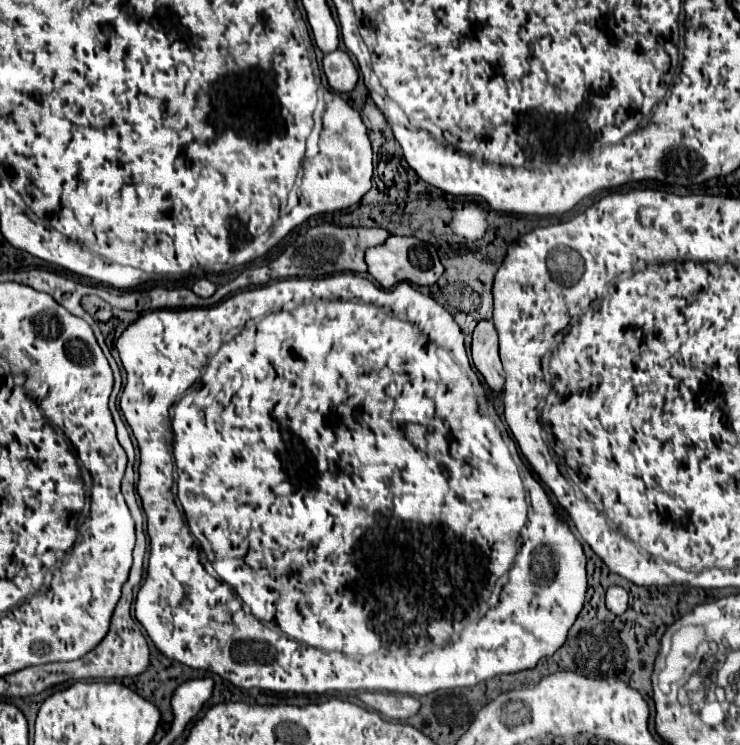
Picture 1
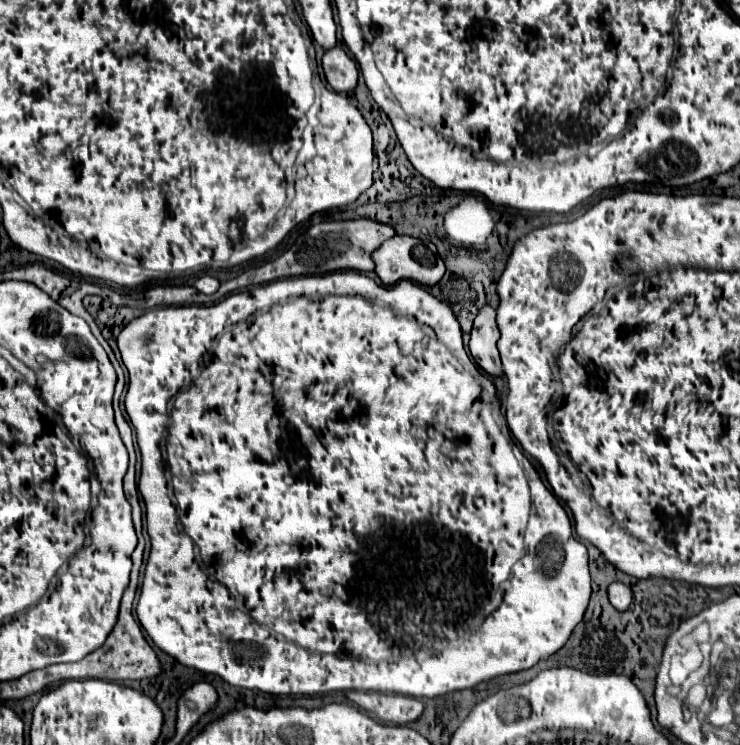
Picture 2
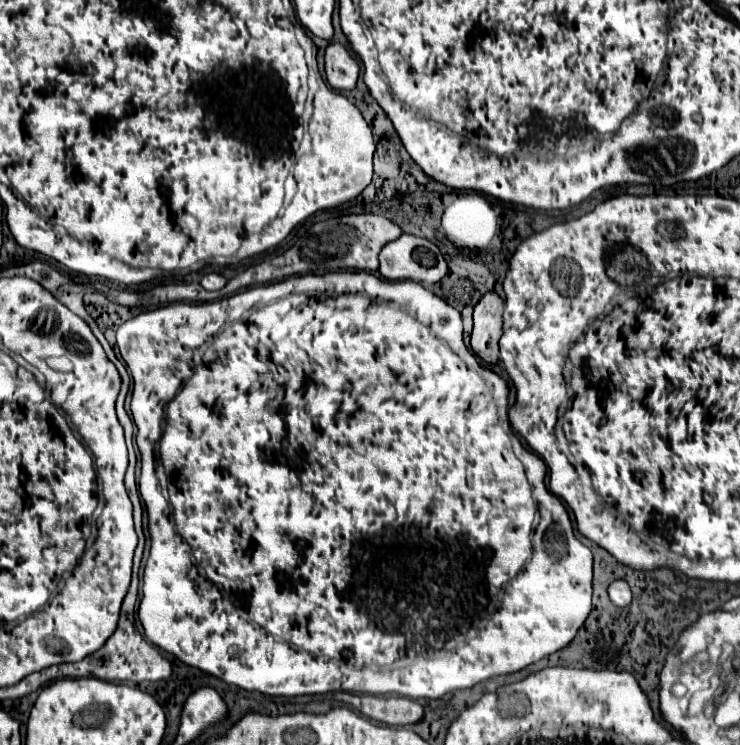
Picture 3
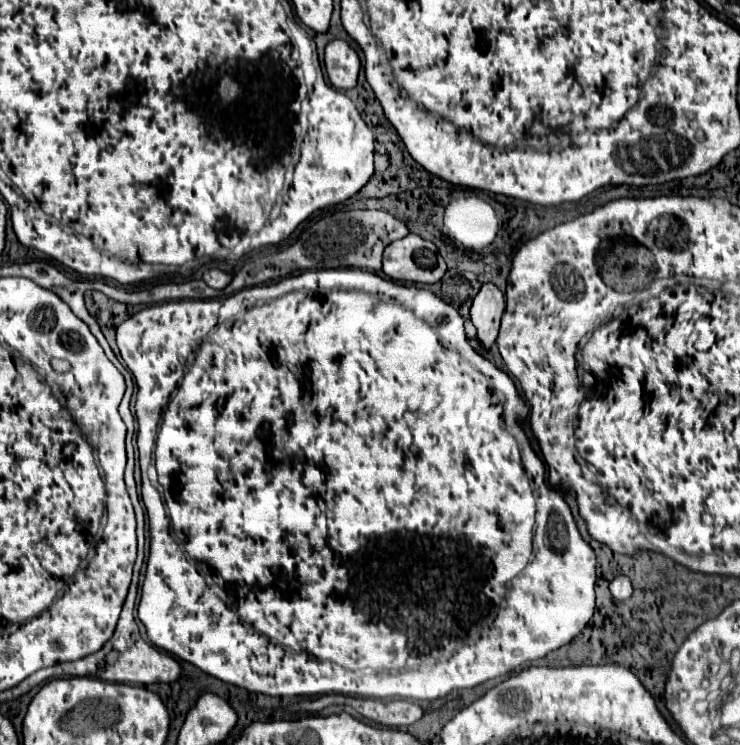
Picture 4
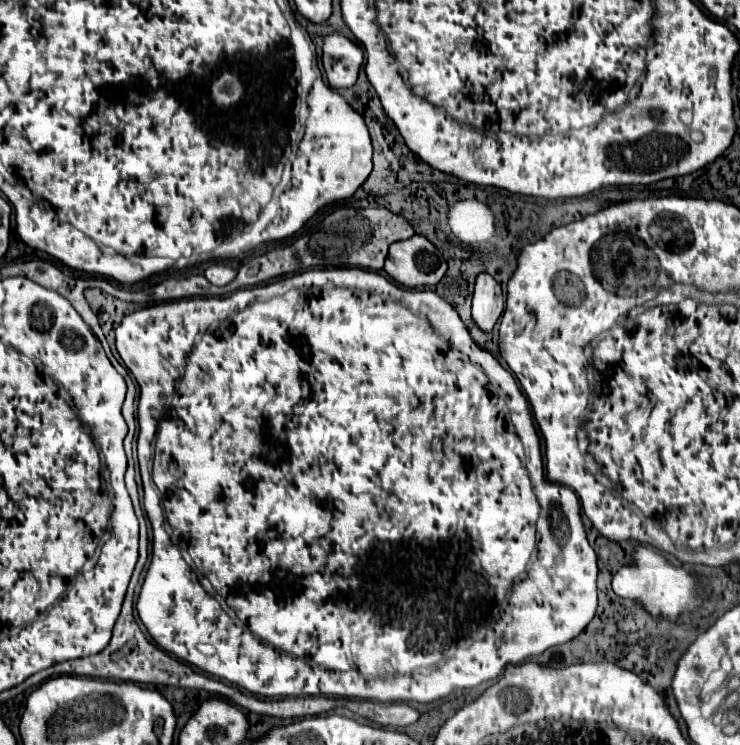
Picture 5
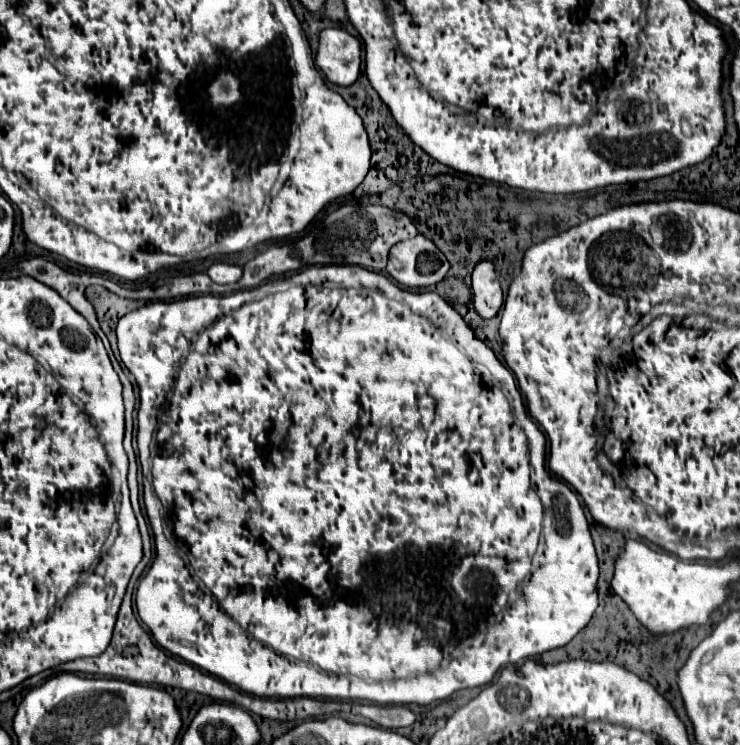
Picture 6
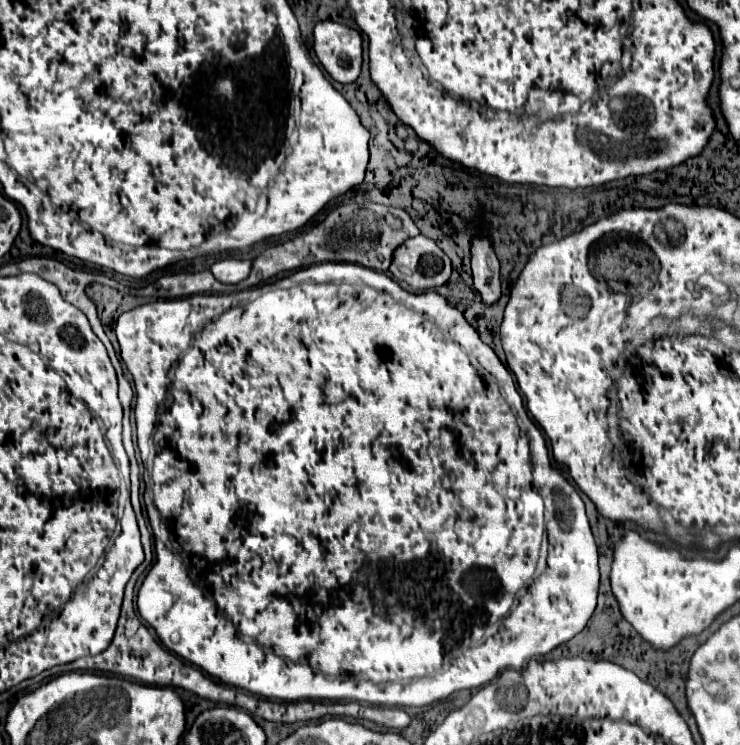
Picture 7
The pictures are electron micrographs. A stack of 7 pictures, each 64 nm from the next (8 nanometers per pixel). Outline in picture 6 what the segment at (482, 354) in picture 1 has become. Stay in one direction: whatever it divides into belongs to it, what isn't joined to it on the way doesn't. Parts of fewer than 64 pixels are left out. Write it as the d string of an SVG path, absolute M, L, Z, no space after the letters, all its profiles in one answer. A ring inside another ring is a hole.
M478 262L472 274L472 290L474 290L474 310L482 320L492 320L502 304L504 294L500 282L496 278L492 262Z

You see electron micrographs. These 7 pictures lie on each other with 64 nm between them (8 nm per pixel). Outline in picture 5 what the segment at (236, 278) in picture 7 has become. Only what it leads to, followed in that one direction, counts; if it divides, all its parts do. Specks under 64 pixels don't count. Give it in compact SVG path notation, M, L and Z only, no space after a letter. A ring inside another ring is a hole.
M210 266L210 268L204 272L204 276L206 276L206 280L208 280L210 284L214 284L214 286L226 286L226 284L230 284L230 282L234 280L236 270L228 268L228 266Z

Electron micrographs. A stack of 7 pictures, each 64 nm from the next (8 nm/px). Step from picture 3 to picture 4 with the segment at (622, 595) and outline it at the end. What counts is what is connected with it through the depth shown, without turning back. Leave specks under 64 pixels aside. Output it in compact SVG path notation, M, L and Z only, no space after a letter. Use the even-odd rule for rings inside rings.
M616 576L612 582L610 582L610 592L614 596L614 600L618 602L624 602L632 596L632 584L626 576Z

